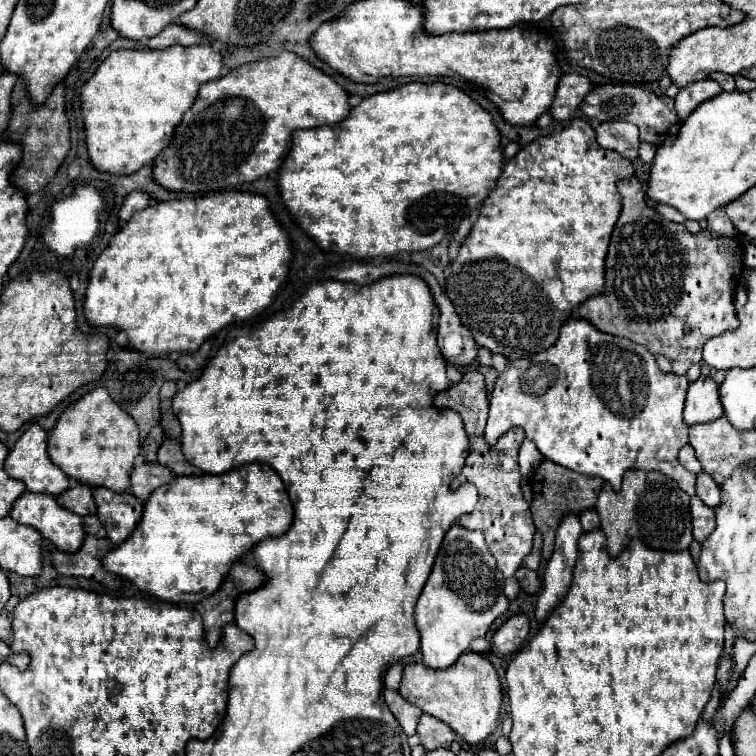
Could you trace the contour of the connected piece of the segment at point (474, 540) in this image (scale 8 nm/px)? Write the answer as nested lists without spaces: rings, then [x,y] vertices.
[[[455,523],[443,539],[443,547],[435,559],[433,571],[415,605],[417,629],[421,633],[421,653],[427,667],[451,667],[459,659],[459,655],[469,649],[469,643],[475,637],[483,637],[495,617],[509,609],[509,599],[503,593],[503,583],[499,577],[501,575],[497,571],[495,557],[485,545],[485,535],[479,531],[469,531]]]

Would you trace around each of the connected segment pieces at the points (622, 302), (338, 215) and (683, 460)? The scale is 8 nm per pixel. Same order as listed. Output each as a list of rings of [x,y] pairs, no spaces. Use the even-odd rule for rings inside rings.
[[[637,177],[617,181],[623,197],[623,211],[613,229],[607,255],[607,281],[601,295],[589,297],[579,305],[577,317],[587,319],[603,333],[625,337],[647,347],[653,355],[665,355],[673,363],[677,375],[685,375],[695,363],[701,363],[701,351],[707,339],[717,337],[737,327],[737,313],[733,307],[735,289],[743,275],[743,243],[735,237],[713,237],[707,229],[697,235],[689,233],[685,225],[663,219],[653,207],[645,203],[645,191]],[[691,327],[691,333],[683,329]]]
[[[407,83],[401,87],[395,87],[385,93],[375,93],[367,99],[363,99],[357,107],[349,111],[349,115],[337,123],[327,127],[315,127],[315,129],[297,129],[293,131],[289,153],[285,155],[285,161],[279,171],[279,195],[283,199],[285,209],[293,217],[293,221],[323,249],[331,253],[341,253],[357,259],[375,259],[375,257],[391,257],[401,251],[425,251],[435,247],[445,235],[455,231],[459,223],[469,217],[471,211],[479,209],[483,199],[489,195],[489,191],[495,187],[501,171],[503,171],[503,149],[499,145],[501,135],[491,119],[491,115],[481,109],[465,91],[445,85],[445,83]]]
[[[689,445],[679,451],[679,463],[681,463],[683,467],[687,467],[687,471],[693,471],[693,473],[699,473],[699,471],[701,471],[701,463],[697,461],[695,451],[693,451]]]

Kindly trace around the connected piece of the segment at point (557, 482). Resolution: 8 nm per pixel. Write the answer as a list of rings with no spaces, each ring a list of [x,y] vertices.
[[[547,459],[537,467],[537,471],[531,475],[531,489],[533,489],[531,513],[533,513],[533,523],[535,523],[537,531],[541,531],[543,539],[545,539],[543,549],[541,549],[543,559],[549,559],[549,555],[553,553],[555,533],[557,533],[561,519],[567,515],[579,517],[583,511],[593,509],[595,501],[599,497],[601,485],[603,485],[603,479],[599,479],[599,477],[589,477],[589,475],[569,471],[553,461],[547,461]]]

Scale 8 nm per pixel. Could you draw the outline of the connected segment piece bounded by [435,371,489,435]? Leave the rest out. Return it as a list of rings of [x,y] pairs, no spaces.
[[[479,371],[465,373],[457,385],[435,397],[435,407],[457,411],[465,423],[467,435],[483,435],[483,425],[489,411],[483,375]]]

